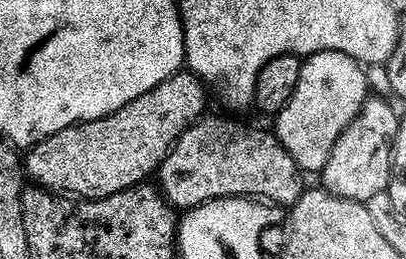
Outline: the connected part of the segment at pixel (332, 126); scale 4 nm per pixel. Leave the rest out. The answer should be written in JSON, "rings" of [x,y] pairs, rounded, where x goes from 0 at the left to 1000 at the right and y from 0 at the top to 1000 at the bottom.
{"rings":[[[808,193],[805,201],[759,212],[749,228],[736,324],[727,340],[712,398],[695,417],[692,436],[680,444],[677,456],[677,471],[682,471],[682,490],[677,490],[682,537],[727,618],[734,660],[764,656],[771,680],[781,680],[798,656],[805,618],[835,541],[835,525],[845,525],[845,510],[879,459],[884,432],[899,413],[899,398],[911,375],[909,301],[897,282],[906,286],[889,243],[845,201]]]}

